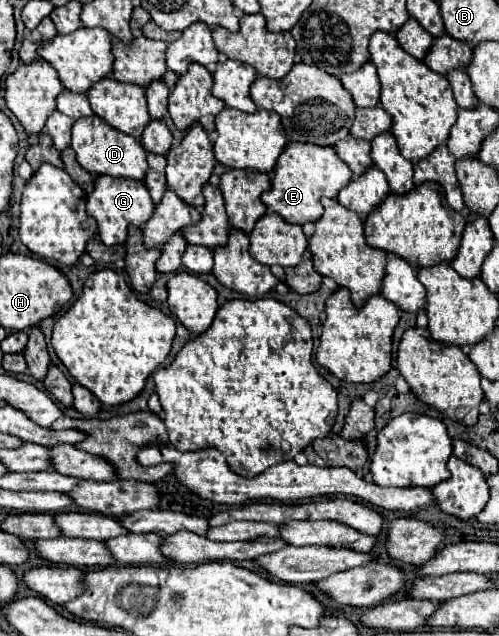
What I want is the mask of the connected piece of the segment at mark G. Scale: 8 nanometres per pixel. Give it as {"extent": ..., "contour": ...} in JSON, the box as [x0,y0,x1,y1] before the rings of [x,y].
{"extent":[88,177,154,245],"contour":[[[96,177],[94,191],[88,195],[88,213],[98,221],[98,235],[104,245],[122,245],[128,237],[128,225],[140,227],[154,213],[154,203],[142,181]]]}

